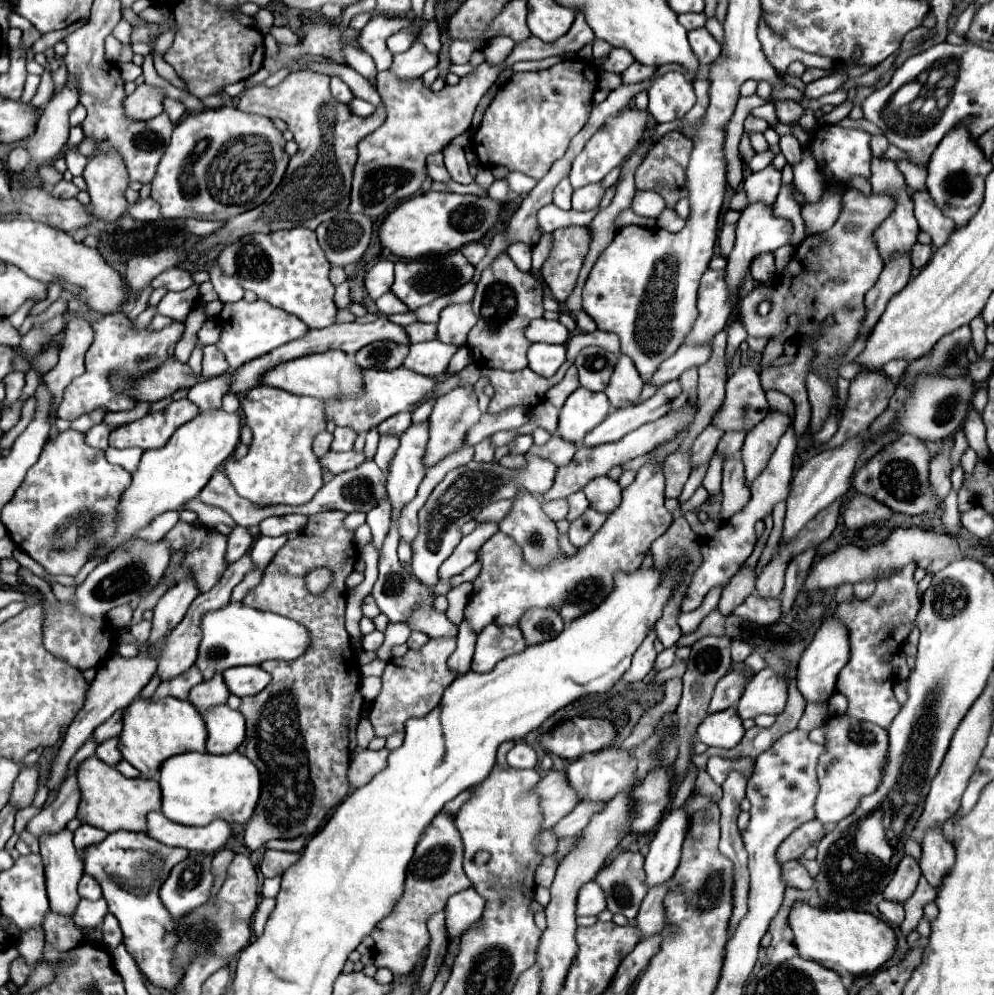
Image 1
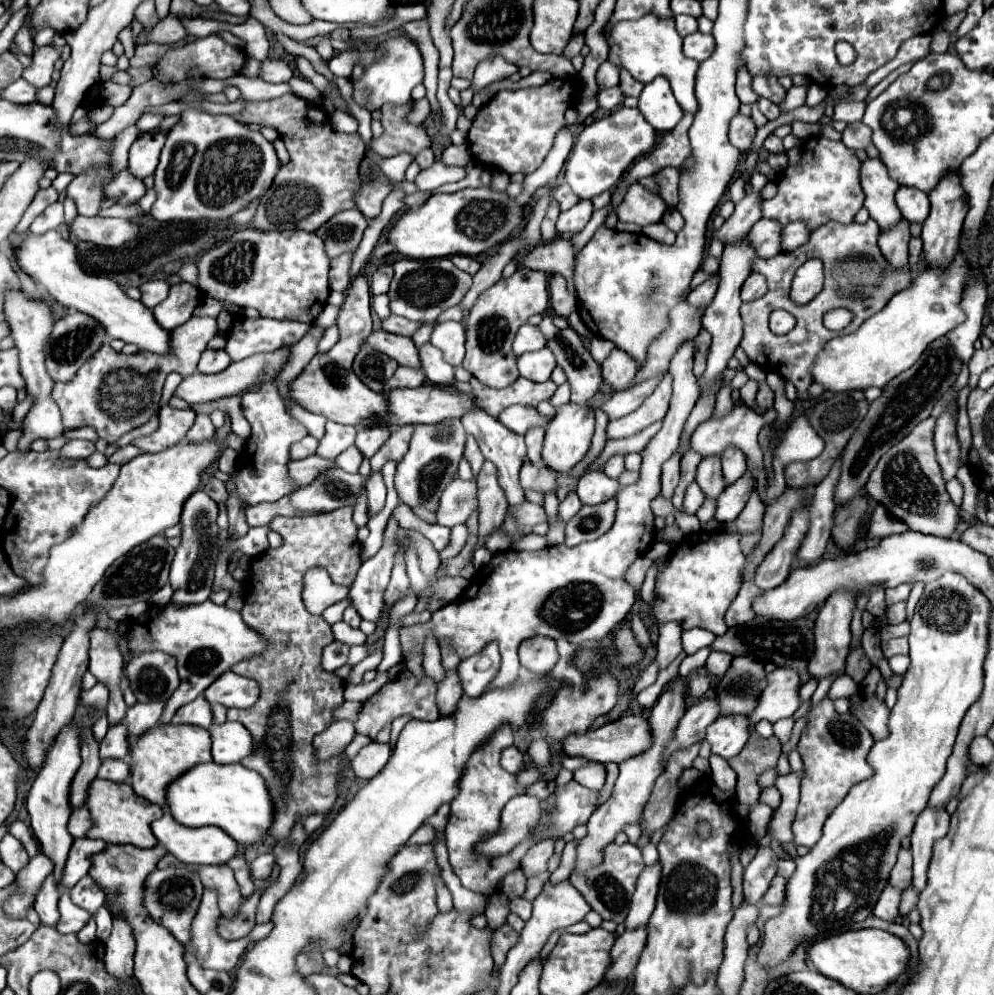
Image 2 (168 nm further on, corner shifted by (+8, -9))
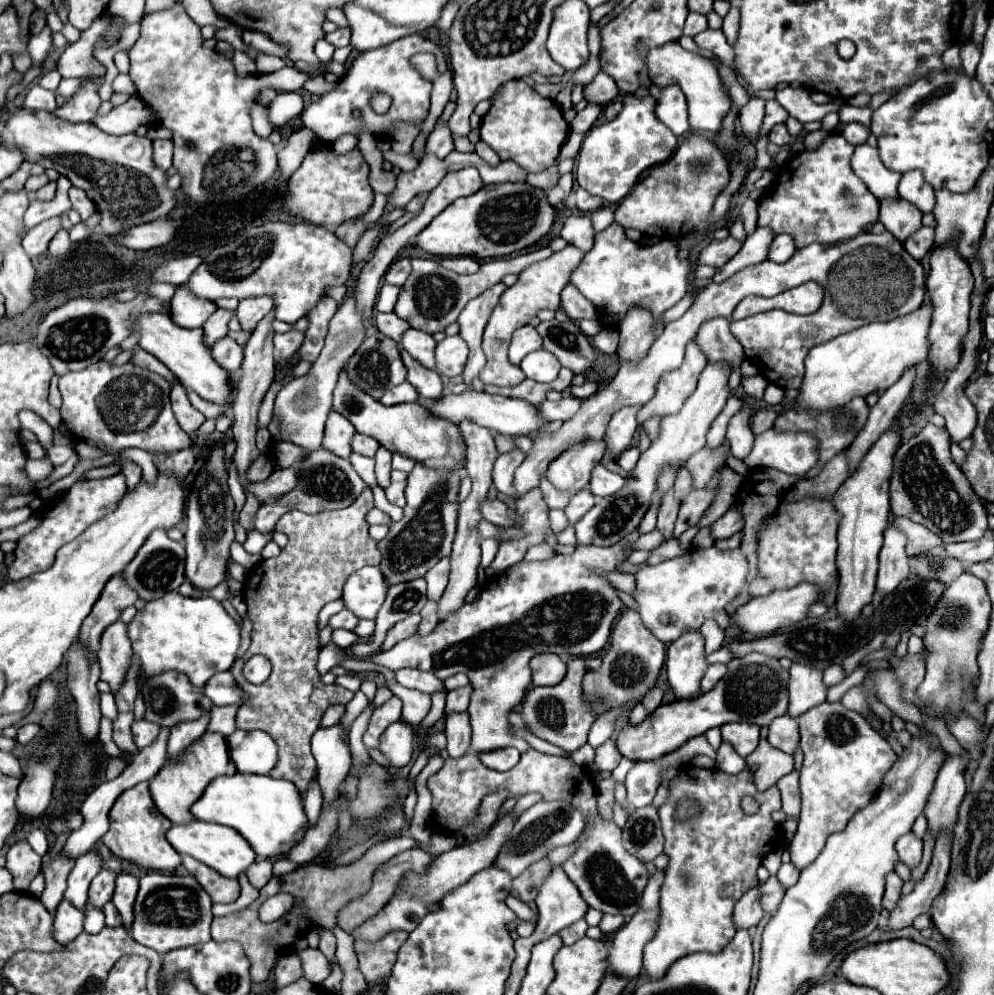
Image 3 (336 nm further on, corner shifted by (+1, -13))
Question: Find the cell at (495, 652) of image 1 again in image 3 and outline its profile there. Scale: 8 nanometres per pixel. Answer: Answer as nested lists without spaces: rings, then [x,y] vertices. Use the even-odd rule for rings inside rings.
[[[472,684],[448,692],[448,698],[446,698],[446,714],[448,712],[464,712],[464,710],[468,710],[470,696],[472,696]]]

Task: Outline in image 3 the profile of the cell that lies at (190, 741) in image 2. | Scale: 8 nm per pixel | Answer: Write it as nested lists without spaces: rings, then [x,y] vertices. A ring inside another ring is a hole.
[[[206,732],[192,746],[184,748],[178,756],[168,756],[160,772],[150,780],[150,794],[156,802],[156,808],[174,824],[188,824],[194,820],[190,814],[190,806],[200,798],[208,782],[218,776],[236,774],[236,766],[230,760],[228,744],[222,734]]]

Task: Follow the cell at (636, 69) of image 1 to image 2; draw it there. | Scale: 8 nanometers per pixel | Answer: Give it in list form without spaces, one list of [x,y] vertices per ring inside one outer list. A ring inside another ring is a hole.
[[[619,86],[609,88],[609,90],[601,90],[601,92],[597,94],[597,102],[599,102],[599,106],[605,108],[605,110],[617,108],[617,106],[621,104],[621,100],[623,100],[623,94],[621,94],[621,88],[619,88]]]

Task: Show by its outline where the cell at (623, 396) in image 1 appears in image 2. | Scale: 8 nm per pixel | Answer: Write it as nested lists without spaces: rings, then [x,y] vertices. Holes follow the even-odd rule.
[[[615,346],[603,360],[601,368],[603,368],[603,380],[611,384],[613,390],[623,390],[635,378],[639,364],[625,350]]]

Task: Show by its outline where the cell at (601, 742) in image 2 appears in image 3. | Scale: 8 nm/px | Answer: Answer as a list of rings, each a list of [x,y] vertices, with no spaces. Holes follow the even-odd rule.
[[[752,652],[742,658],[728,662],[726,676],[716,684],[714,690],[700,694],[692,700],[680,700],[666,706],[658,706],[644,722],[632,726],[626,724],[618,734],[616,746],[628,760],[656,760],[668,752],[674,752],[694,736],[704,734],[710,728],[728,722],[750,722],[768,726],[774,718],[782,716],[788,706],[788,670],[780,666],[776,658]]]

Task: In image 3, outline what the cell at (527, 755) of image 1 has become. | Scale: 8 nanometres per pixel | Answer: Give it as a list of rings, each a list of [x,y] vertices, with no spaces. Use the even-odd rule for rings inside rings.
[[[502,748],[502,750],[496,750],[496,752],[488,752],[488,754],[478,754],[480,760],[494,768],[494,770],[510,770],[516,766],[516,762],[520,760],[520,752],[516,748]]]

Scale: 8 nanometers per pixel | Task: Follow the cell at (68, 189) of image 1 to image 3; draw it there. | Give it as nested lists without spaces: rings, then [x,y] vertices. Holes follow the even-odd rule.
[[[54,216],[48,218],[44,222],[40,222],[38,226],[34,226],[24,238],[22,238],[22,248],[28,252],[30,258],[40,256],[48,250],[48,242],[52,236],[56,236],[56,232],[62,228],[62,218]]]

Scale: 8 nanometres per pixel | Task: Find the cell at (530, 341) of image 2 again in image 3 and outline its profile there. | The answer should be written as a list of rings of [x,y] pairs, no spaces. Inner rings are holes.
[[[522,326],[512,336],[508,358],[512,364],[520,364],[526,354],[536,352],[540,348],[542,348],[542,338],[540,338],[540,334],[536,334],[536,328],[534,326]]]

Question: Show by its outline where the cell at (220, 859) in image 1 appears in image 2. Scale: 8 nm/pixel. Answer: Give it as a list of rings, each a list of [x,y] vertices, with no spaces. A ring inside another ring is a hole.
[[[205,890],[203,894],[203,900],[201,900],[201,906],[199,906],[199,912],[197,912],[197,918],[193,920],[193,938],[189,944],[185,944],[185,948],[195,948],[197,950],[197,960],[201,962],[201,966],[205,968],[217,968],[217,970],[227,970],[231,972],[239,958],[247,952],[249,946],[253,946],[255,942],[259,942],[261,938],[267,938],[269,932],[273,930],[273,922],[267,922],[267,924],[257,924],[247,938],[241,938],[241,940],[233,940],[233,942],[227,942],[223,938],[219,938],[217,930],[215,930],[215,924],[217,924],[217,918],[219,918],[219,906],[217,906],[217,898],[215,898],[215,890]]]

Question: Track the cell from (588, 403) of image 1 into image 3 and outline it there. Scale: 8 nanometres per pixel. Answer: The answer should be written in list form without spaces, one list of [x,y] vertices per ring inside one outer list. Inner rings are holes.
[[[590,438],[584,442],[578,442],[576,446],[570,446],[552,460],[552,466],[546,470],[546,478],[560,490],[578,492],[590,482],[590,470],[600,462],[604,454],[606,444],[592,442]]]

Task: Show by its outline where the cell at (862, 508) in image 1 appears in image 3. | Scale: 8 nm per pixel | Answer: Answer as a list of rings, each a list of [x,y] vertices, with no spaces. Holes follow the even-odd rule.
[[[894,516],[896,520],[896,526],[900,526],[900,530],[904,530],[908,542],[906,542],[906,552],[908,556],[914,556],[914,554],[920,554],[924,550],[930,550],[934,546],[940,546],[942,540],[936,538],[936,534],[932,534],[928,528],[904,518],[904,516]]]

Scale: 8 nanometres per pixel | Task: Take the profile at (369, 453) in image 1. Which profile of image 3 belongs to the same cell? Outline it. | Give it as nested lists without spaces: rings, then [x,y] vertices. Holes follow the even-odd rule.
[[[372,508],[368,514],[366,514],[366,522],[368,524],[390,524],[390,516],[378,508]]]

